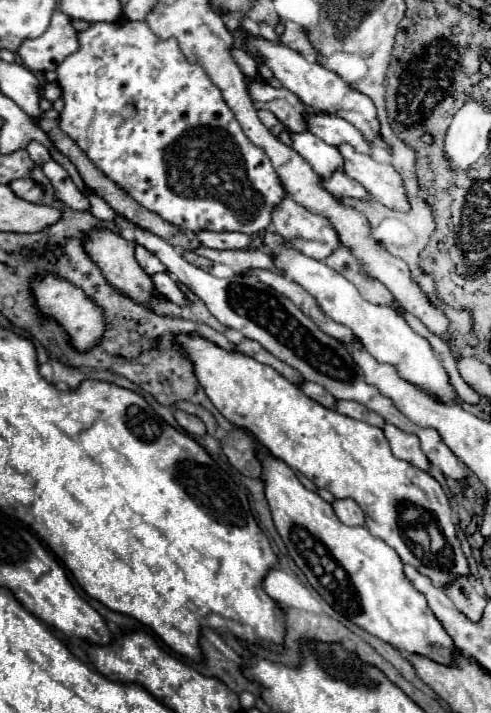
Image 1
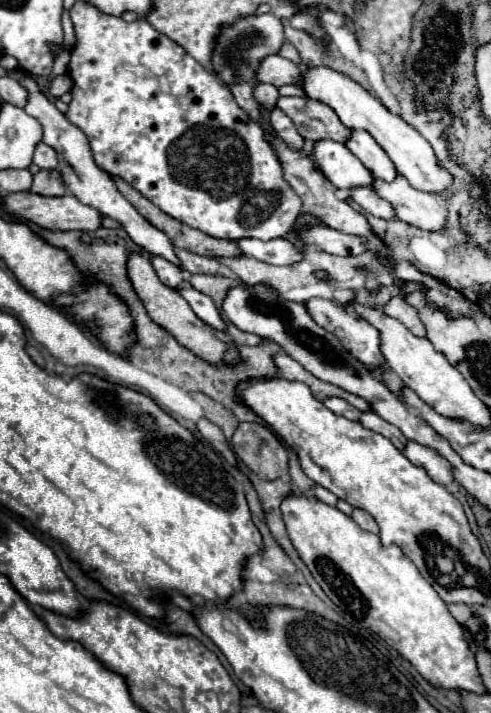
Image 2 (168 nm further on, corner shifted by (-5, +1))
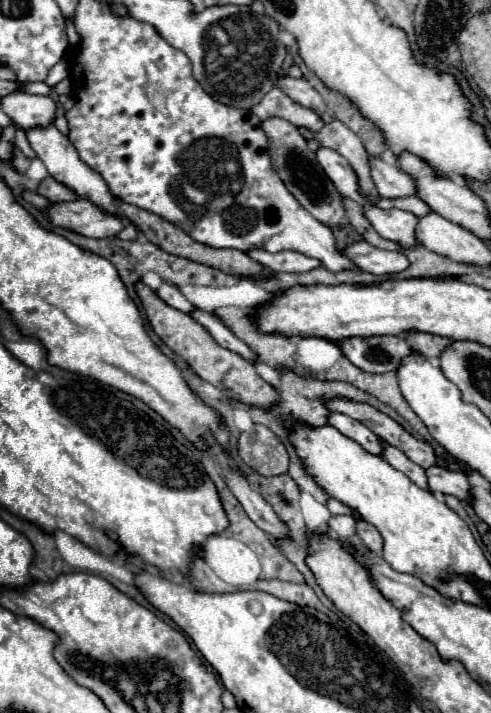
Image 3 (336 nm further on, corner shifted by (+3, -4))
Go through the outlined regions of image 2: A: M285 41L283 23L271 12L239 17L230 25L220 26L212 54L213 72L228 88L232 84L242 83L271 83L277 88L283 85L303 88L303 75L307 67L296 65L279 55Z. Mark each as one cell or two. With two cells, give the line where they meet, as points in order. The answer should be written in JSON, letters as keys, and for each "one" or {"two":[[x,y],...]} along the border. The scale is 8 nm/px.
{"A":{"two":[[278,54],[270,54],[260,63],[256,71],[255,83]]}}

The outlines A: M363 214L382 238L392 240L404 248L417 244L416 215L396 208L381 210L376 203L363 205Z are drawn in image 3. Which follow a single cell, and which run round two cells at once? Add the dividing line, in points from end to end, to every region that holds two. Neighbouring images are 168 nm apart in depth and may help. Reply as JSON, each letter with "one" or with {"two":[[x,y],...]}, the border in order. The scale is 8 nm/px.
{"A":"one"}

